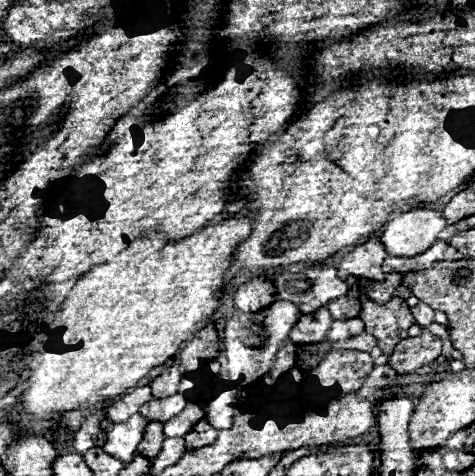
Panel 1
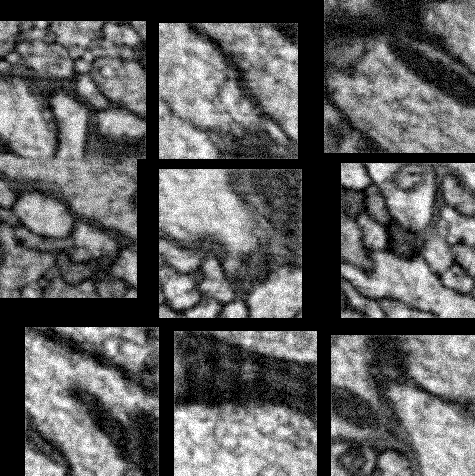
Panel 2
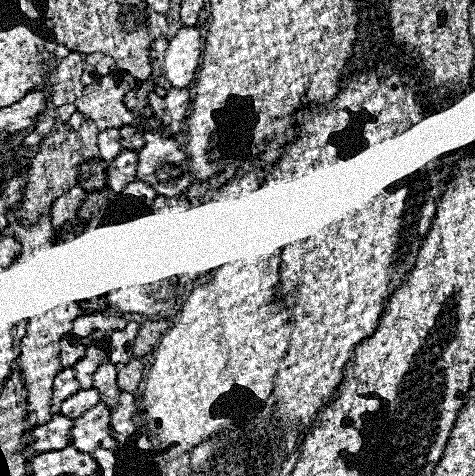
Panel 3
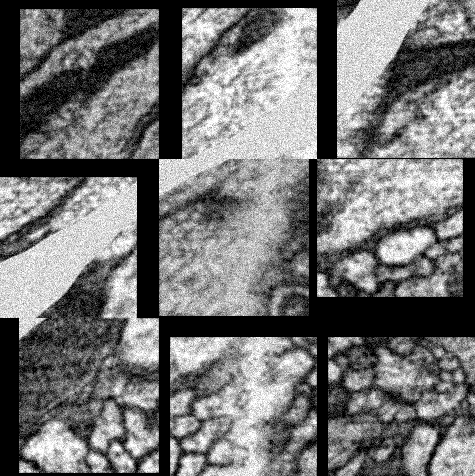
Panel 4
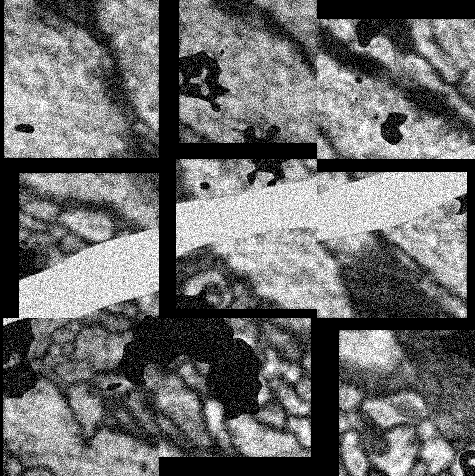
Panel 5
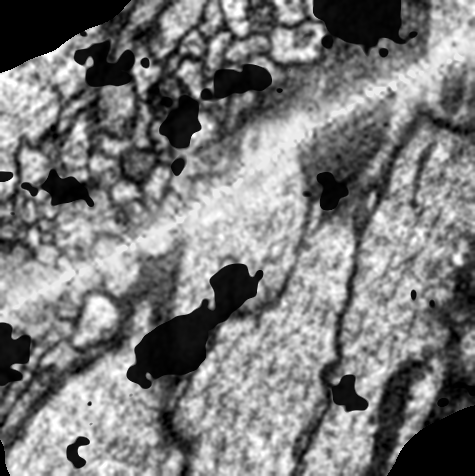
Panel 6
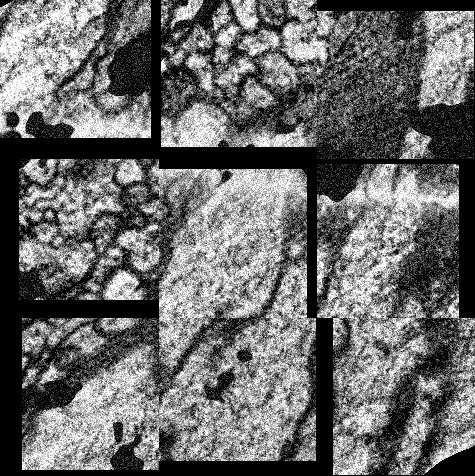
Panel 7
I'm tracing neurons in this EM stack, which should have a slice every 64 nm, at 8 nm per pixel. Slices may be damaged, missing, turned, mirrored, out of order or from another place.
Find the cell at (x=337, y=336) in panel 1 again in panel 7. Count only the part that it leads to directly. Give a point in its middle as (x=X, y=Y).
(x=131, y=170)

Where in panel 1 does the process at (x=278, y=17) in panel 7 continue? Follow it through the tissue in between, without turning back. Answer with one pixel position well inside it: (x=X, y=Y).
(x=122, y=438)

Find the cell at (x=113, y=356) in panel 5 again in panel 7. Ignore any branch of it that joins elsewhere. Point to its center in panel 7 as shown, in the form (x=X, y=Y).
(x=93, y=191)

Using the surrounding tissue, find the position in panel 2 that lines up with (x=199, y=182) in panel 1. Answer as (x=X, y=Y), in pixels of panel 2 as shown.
(x=447, y=358)

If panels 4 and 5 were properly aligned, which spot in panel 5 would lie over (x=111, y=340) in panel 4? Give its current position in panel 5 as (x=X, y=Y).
(x=426, y=363)

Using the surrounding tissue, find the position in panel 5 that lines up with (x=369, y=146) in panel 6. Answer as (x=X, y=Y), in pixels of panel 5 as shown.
(x=407, y=287)

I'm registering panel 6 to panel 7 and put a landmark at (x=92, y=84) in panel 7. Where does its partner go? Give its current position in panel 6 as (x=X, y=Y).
(x=97, y=102)

